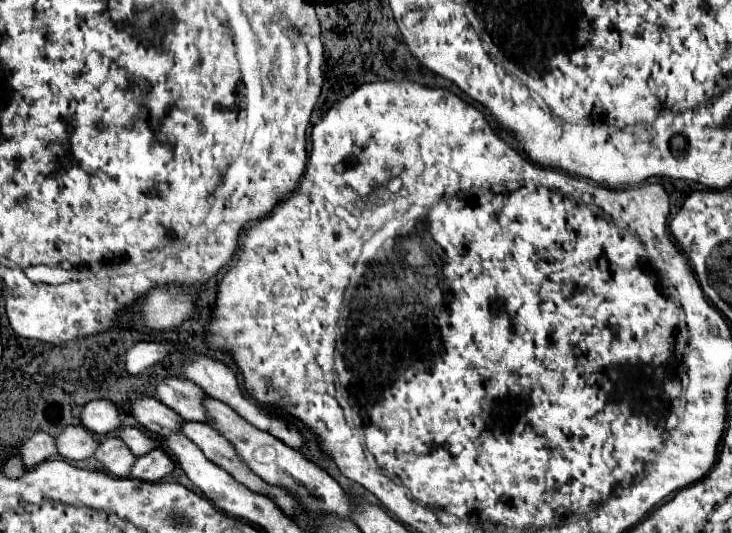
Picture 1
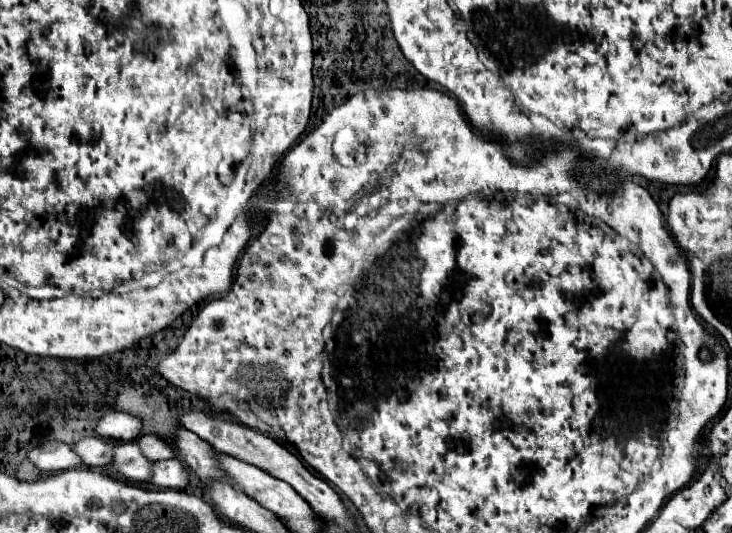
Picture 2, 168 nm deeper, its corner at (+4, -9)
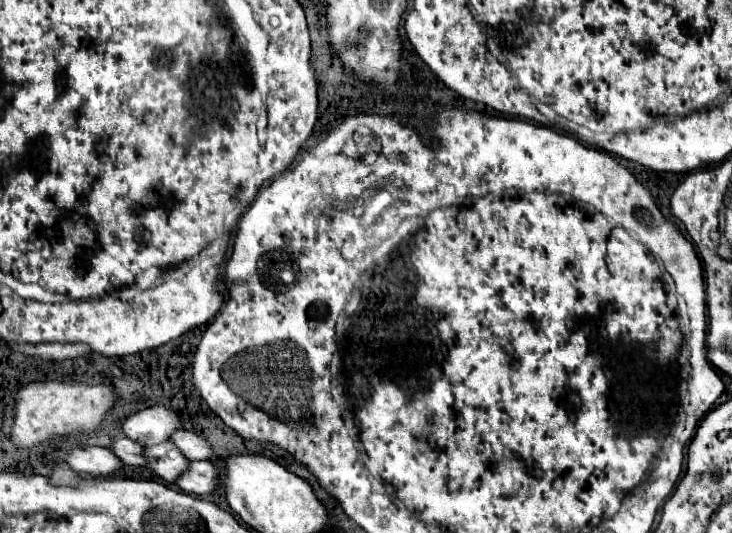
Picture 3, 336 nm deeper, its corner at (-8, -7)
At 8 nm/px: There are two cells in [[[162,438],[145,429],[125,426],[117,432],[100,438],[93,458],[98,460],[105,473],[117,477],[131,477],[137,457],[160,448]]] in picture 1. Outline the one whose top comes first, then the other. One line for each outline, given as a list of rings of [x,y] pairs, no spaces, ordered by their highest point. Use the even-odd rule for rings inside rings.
[[[125,426],[117,432],[118,437],[126,443],[130,452],[134,456],[144,456],[147,452],[160,448],[162,446],[162,438],[148,433],[145,429],[133,428]]]
[[[110,434],[100,438],[93,458],[100,462],[105,473],[117,477],[131,477],[131,470],[137,460],[137,456],[130,452],[118,434]]]

